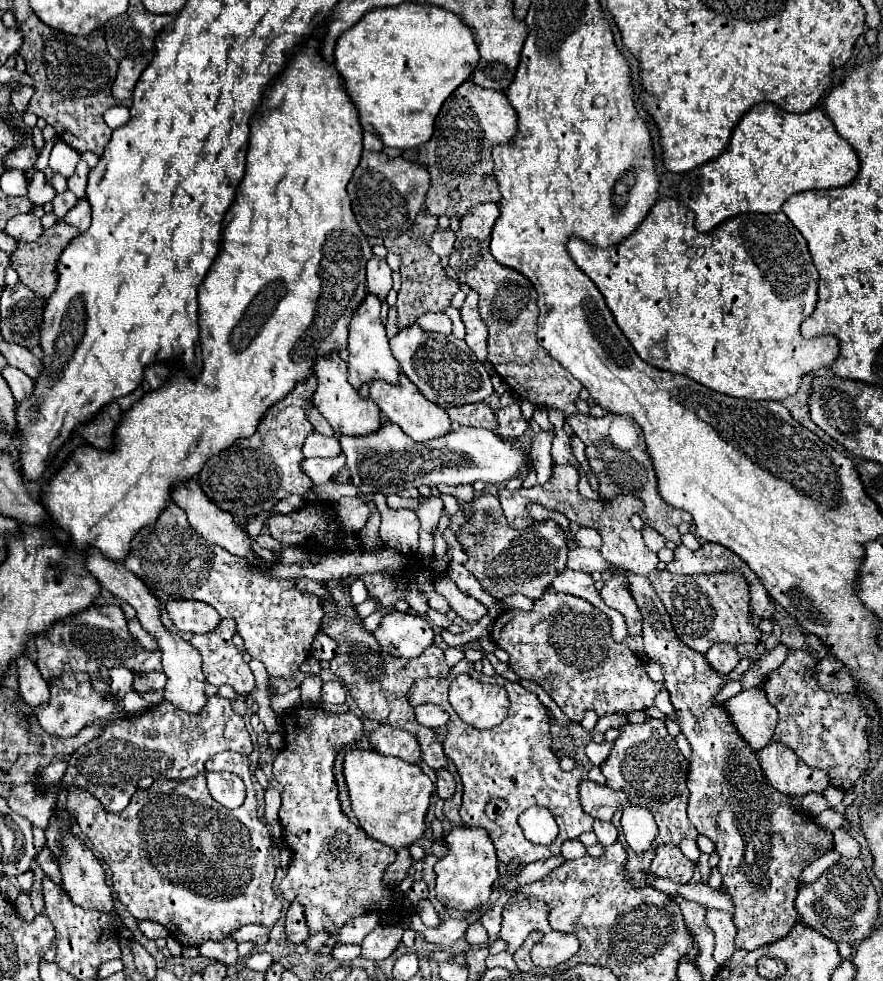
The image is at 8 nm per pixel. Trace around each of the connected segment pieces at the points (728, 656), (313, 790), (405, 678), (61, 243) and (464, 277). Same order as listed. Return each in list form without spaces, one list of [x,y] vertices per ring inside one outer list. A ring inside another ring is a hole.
[[[717,643],[713,645],[707,653],[705,653],[705,659],[707,663],[719,671],[719,673],[729,673],[733,671],[733,667],[739,663],[739,655],[737,655],[737,649],[727,645],[727,643]]]
[[[297,707],[289,715],[283,717],[283,737],[285,747],[277,753],[273,761],[273,777],[283,785],[281,791],[281,809],[279,809],[279,821],[283,825],[283,839],[285,845],[293,851],[293,863],[289,865],[289,871],[285,879],[281,881],[281,893],[287,901],[299,901],[305,907],[307,925],[311,933],[329,931],[335,935],[349,919],[365,915],[369,911],[381,913],[383,919],[395,919],[401,921],[405,917],[405,907],[401,901],[397,901],[397,893],[383,885],[383,873],[393,863],[395,851],[379,841],[373,841],[365,835],[363,829],[357,829],[341,811],[339,799],[337,799],[337,785],[333,777],[333,761],[341,747],[355,743],[363,735],[363,723],[357,715],[345,713],[345,715],[327,715],[321,711],[321,707]]]
[[[327,581],[325,587],[333,595],[333,603],[323,601],[325,619],[323,619],[321,629],[339,643],[339,649],[337,649],[335,657],[331,659],[333,675],[347,687],[347,691],[351,693],[357,707],[363,711],[363,715],[367,719],[383,723],[383,725],[391,725],[391,727],[397,727],[397,729],[405,729],[405,731],[411,731],[411,733],[419,735],[421,749],[423,749],[423,761],[433,771],[439,771],[439,769],[447,767],[449,759],[443,753],[443,743],[439,743],[435,729],[419,725],[415,719],[413,707],[407,701],[407,691],[417,679],[423,679],[423,677],[441,679],[445,675],[449,675],[449,667],[445,663],[443,649],[433,645],[431,647],[431,661],[429,661],[429,657],[403,659],[403,657],[391,657],[389,653],[383,653],[379,649],[379,645],[377,645],[377,639],[373,635],[369,635],[363,629],[361,621],[355,617],[355,607],[351,603],[349,591],[341,589],[339,581]]]
[[[57,221],[57,225],[45,229],[45,233],[33,241],[33,243],[19,243],[17,241],[17,249],[11,253],[11,267],[17,271],[19,275],[19,281],[23,285],[27,285],[37,297],[49,297],[55,287],[57,287],[57,271],[55,271],[55,265],[57,265],[57,259],[63,251],[63,247],[73,239],[77,237],[77,227],[73,225],[67,225],[65,221]]]
[[[497,203],[475,205],[461,217],[457,241],[449,255],[449,267],[457,273],[459,283],[469,285],[479,293],[479,313],[489,327],[489,361],[493,363],[497,375],[517,397],[527,399],[537,407],[557,407],[565,415],[573,415],[577,413],[575,399],[579,397],[581,383],[537,343],[535,333],[539,307],[535,287],[519,271],[501,267],[489,253],[491,229],[497,217]]]

